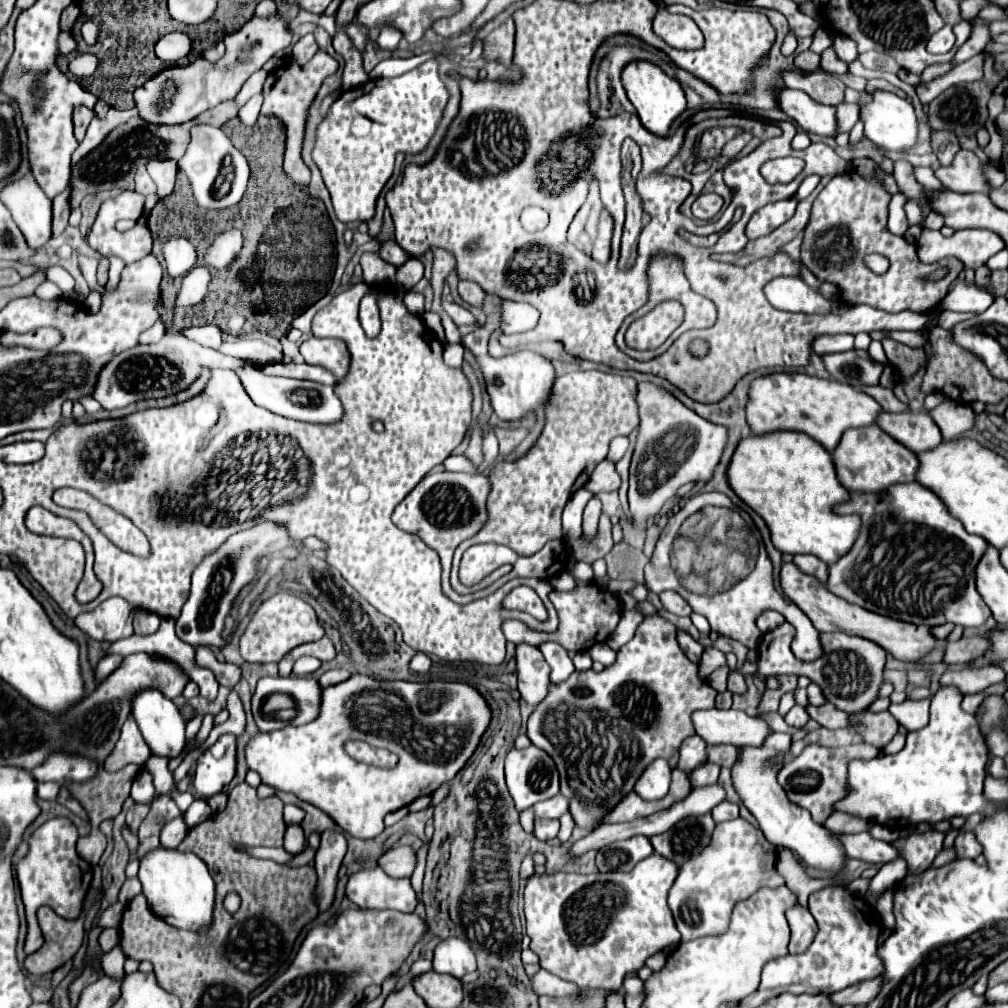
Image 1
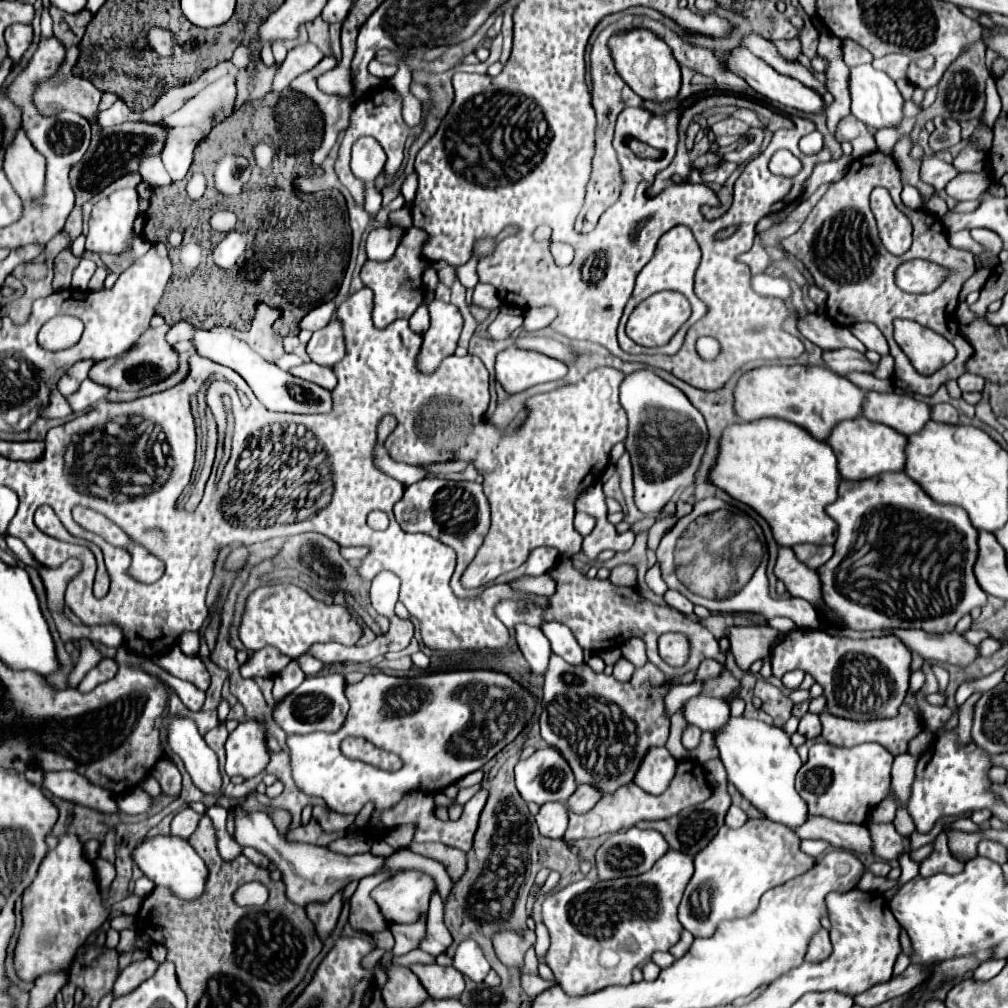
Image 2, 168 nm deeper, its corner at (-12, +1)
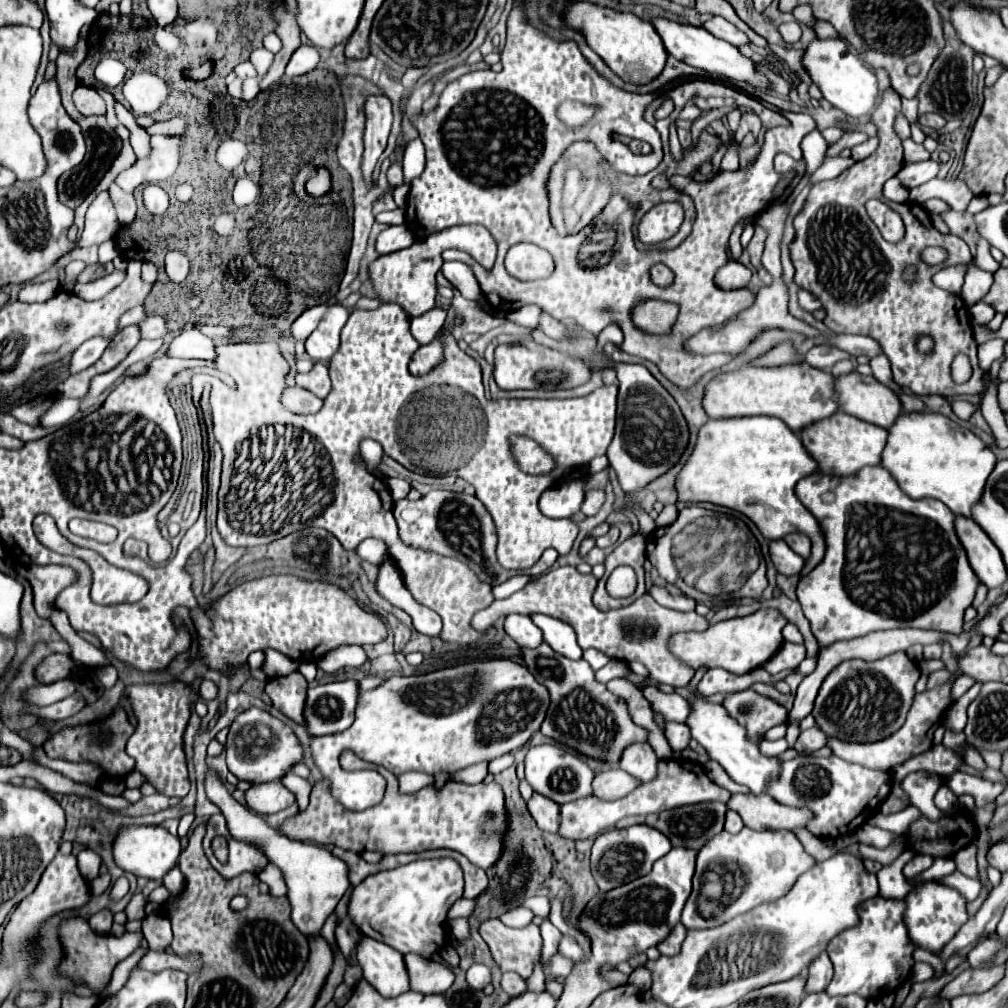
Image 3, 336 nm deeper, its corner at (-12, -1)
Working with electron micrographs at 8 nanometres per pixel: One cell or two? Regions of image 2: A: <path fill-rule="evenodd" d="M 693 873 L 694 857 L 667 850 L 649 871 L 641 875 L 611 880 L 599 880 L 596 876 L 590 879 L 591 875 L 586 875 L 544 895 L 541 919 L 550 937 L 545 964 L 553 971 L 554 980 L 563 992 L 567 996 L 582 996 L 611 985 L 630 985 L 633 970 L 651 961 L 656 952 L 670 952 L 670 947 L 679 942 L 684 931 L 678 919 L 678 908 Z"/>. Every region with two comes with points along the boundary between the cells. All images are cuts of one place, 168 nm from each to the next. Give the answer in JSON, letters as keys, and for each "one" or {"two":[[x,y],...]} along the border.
{"A":"one"}

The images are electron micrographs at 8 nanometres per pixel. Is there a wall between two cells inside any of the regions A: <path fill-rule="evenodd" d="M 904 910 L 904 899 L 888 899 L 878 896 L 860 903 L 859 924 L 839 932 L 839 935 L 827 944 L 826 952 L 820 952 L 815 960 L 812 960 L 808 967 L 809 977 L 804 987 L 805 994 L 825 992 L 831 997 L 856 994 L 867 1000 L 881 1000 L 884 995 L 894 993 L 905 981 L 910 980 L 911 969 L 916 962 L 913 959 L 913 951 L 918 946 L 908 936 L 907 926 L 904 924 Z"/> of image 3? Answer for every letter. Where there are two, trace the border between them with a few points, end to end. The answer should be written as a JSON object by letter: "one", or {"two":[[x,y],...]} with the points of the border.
{"A":{"two":[[826,951],[832,965],[833,974],[823,989],[824,991]]}}

